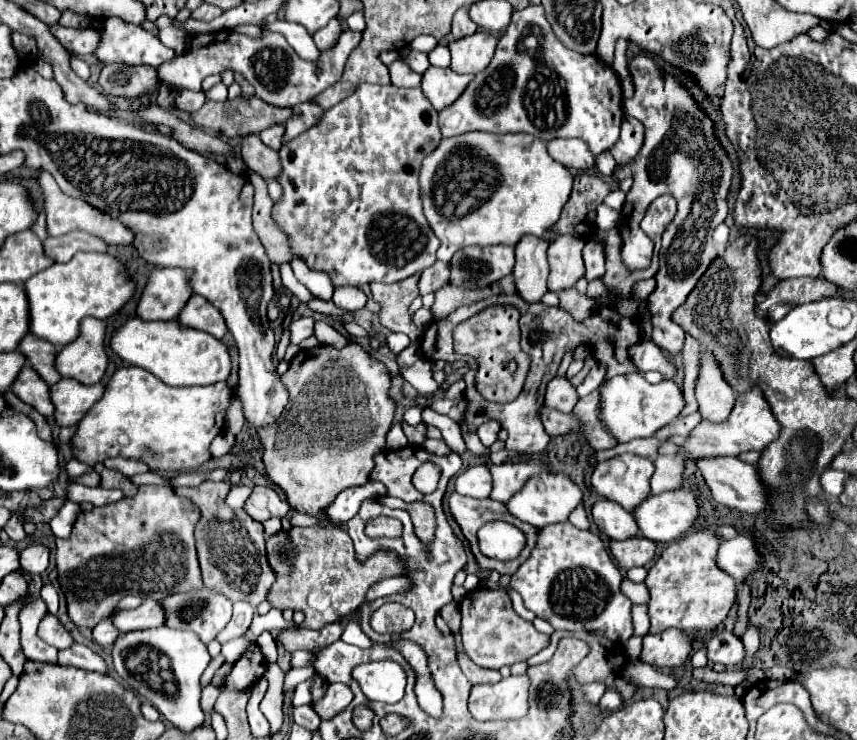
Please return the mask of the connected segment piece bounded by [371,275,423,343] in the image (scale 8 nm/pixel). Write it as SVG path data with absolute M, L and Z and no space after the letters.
M411 275L399 283L383 285L383 283L371 283L371 295L381 305L381 325L389 331L405 333L411 343L419 343L421 331L415 327L415 323L409 317L409 305L419 295L417 281L421 275Z

